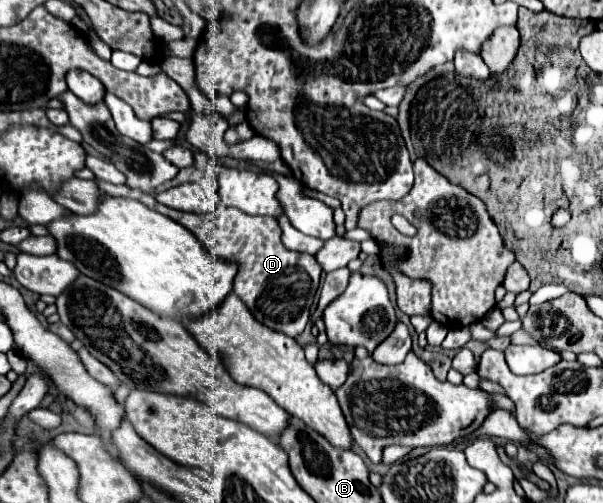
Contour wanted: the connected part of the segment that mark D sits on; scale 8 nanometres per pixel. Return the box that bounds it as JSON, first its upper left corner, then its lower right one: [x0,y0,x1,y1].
[98,180,322,336]

